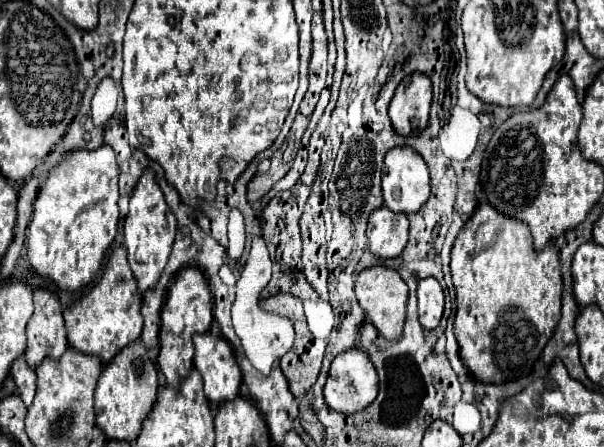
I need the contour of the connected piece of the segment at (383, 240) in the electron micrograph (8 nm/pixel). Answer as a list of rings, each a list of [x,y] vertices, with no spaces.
[[[385,205],[371,211],[367,237],[373,255],[383,259],[397,257],[407,245],[407,233],[409,219],[405,213],[391,213],[391,209],[385,209]]]

